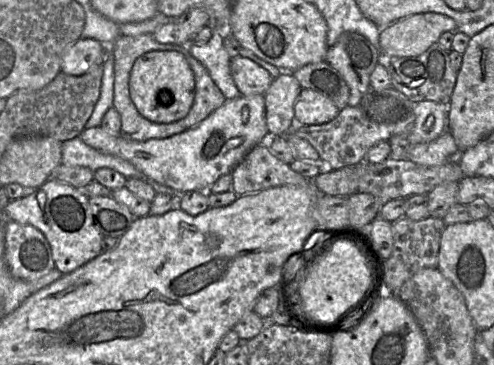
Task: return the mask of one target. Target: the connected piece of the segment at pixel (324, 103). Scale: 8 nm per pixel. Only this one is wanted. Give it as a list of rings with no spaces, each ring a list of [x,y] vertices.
[[[302,88],[294,105],[296,124],[319,125],[330,122],[341,110],[326,96]]]

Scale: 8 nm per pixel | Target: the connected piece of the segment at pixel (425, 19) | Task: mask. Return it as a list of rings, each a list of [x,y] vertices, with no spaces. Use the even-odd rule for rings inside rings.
[[[434,12],[411,15],[381,30],[379,51],[386,59],[418,56],[444,32],[455,30],[456,21],[446,15]]]

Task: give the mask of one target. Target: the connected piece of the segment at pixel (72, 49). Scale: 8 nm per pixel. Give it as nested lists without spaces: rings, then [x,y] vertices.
[[[91,38],[78,39],[65,52],[61,62],[61,72],[81,76],[91,67],[102,63],[106,54],[106,47]]]

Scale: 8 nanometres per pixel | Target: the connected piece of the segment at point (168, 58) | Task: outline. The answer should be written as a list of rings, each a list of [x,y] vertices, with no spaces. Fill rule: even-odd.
[[[150,51],[138,57],[129,79],[130,98],[141,116],[168,124],[183,119],[195,98],[195,78],[185,56],[177,51]]]

